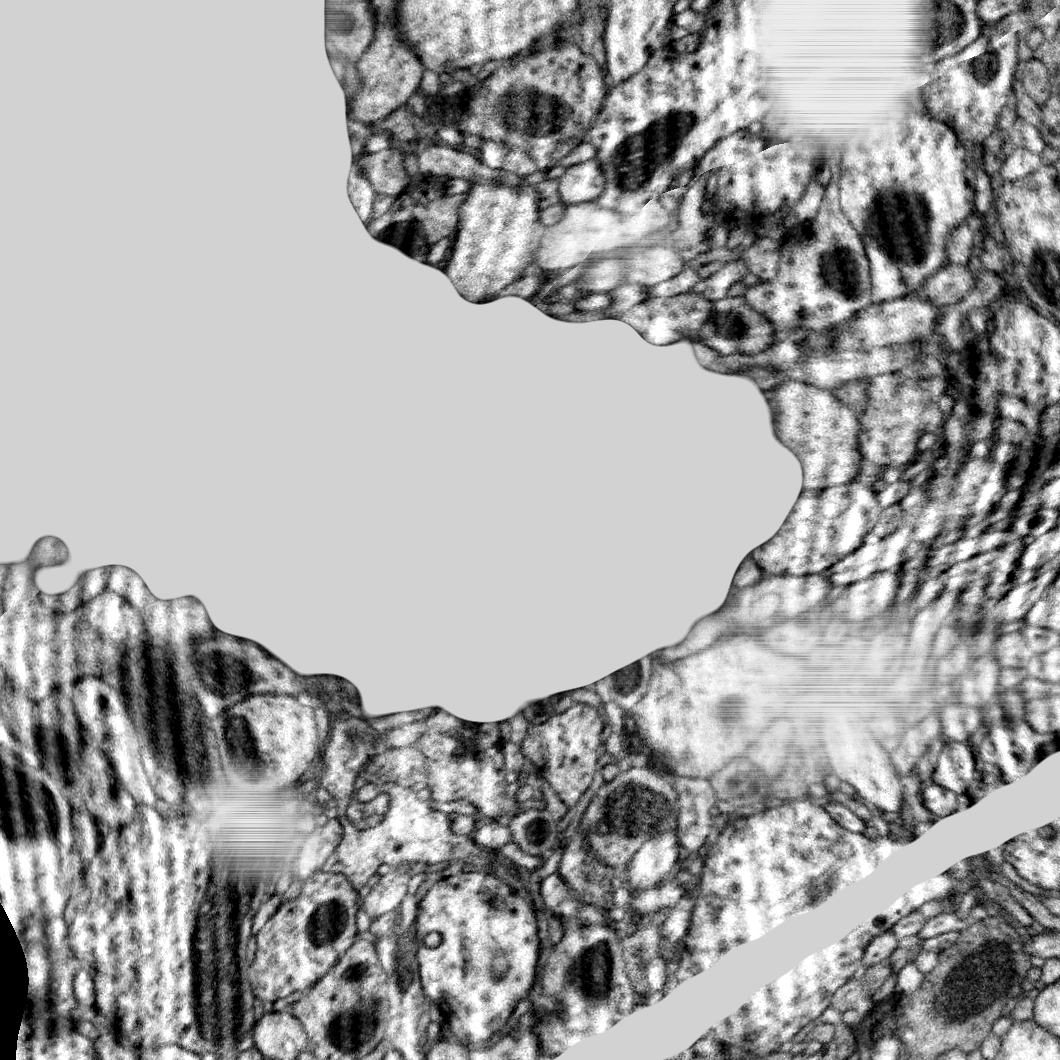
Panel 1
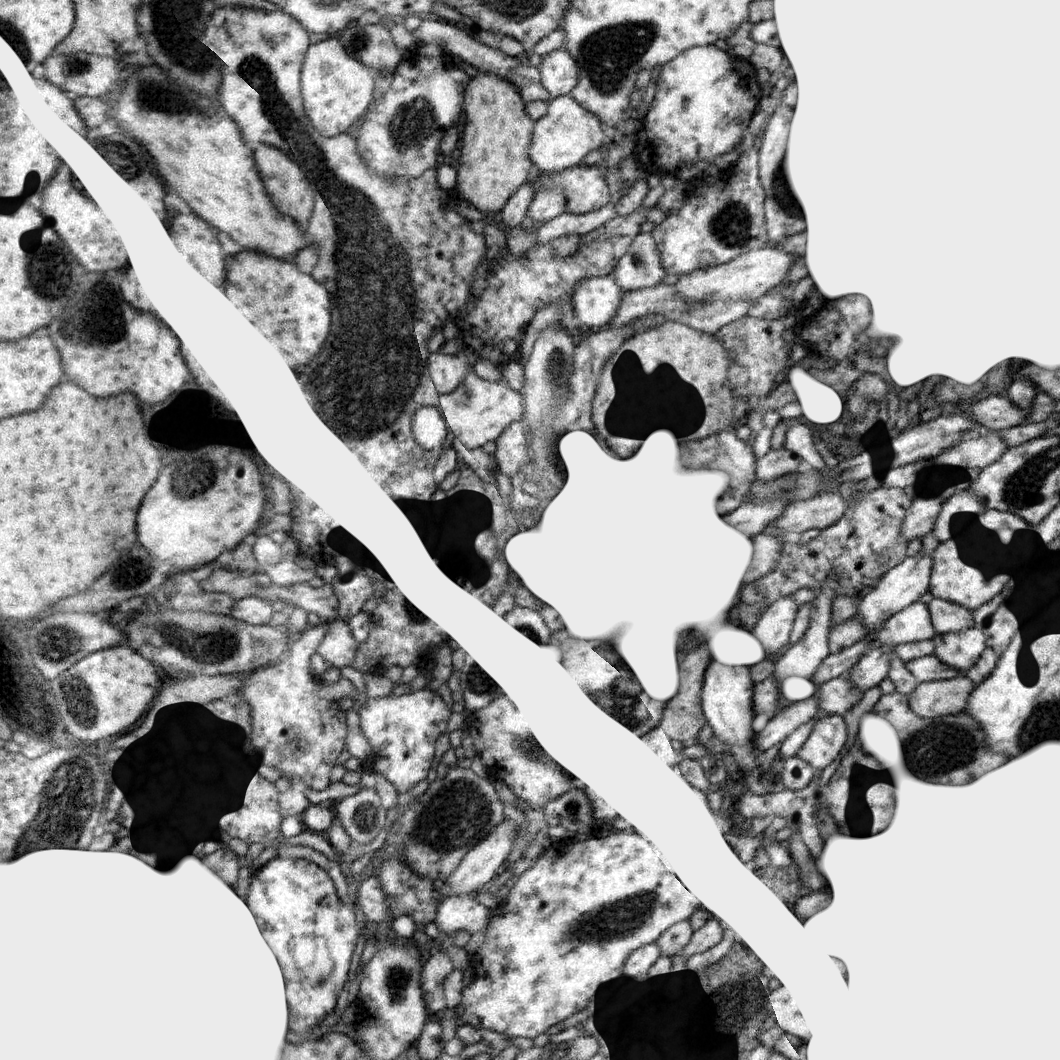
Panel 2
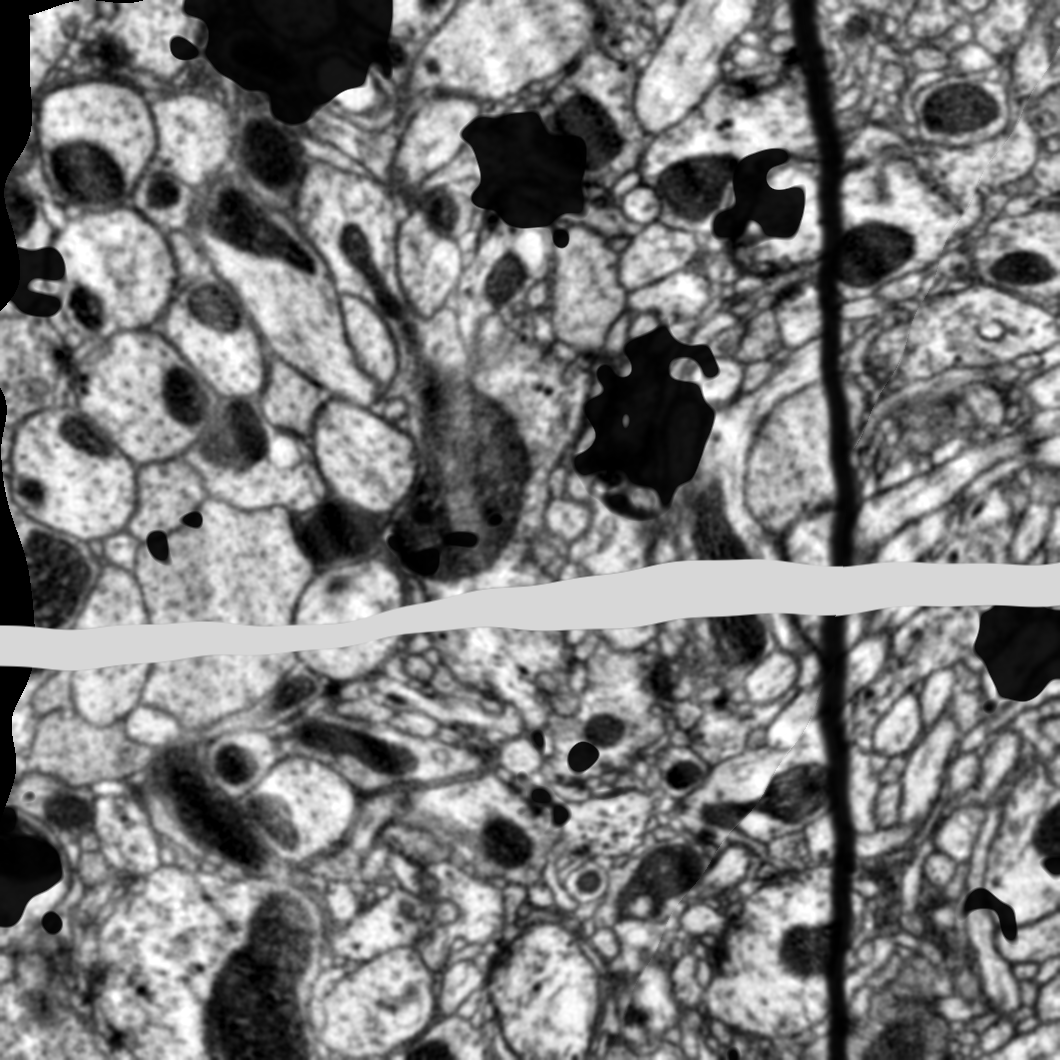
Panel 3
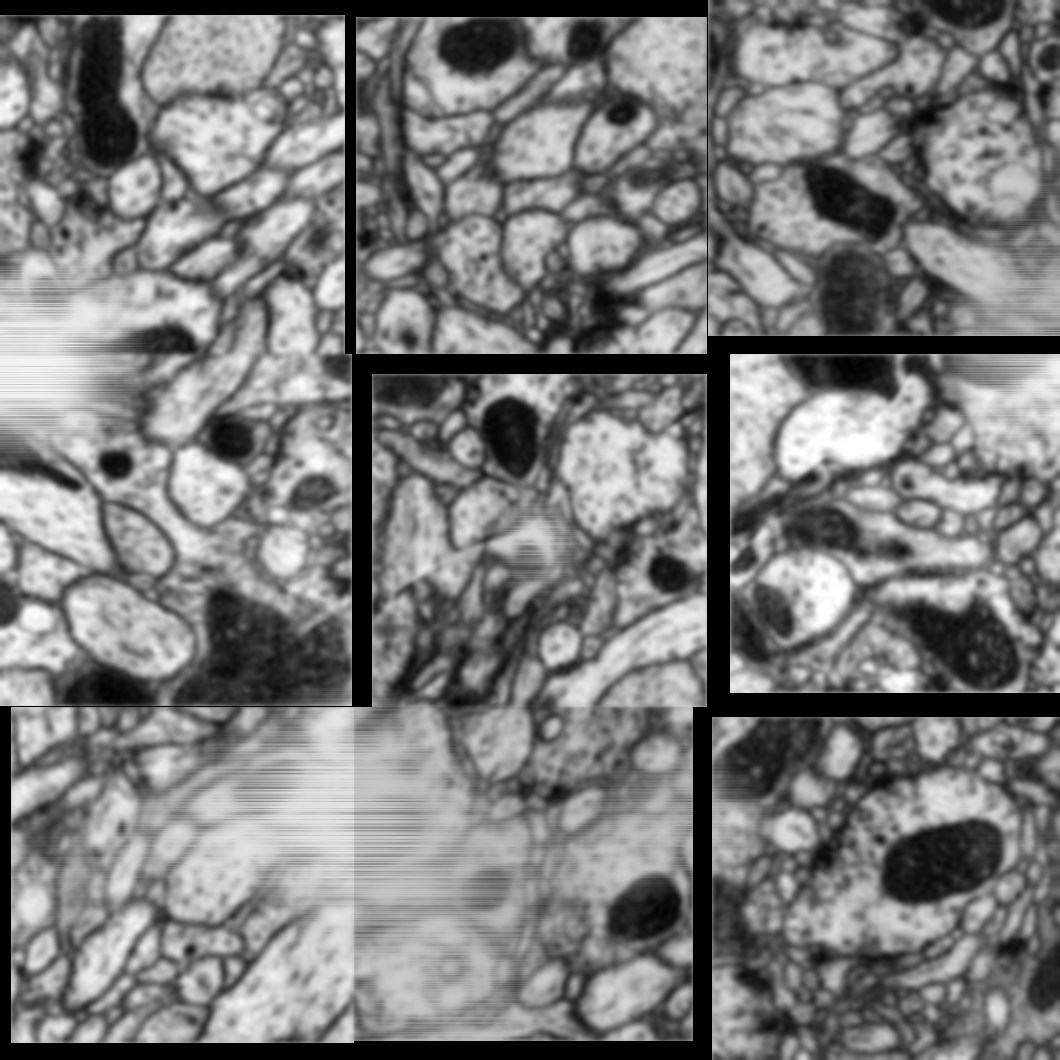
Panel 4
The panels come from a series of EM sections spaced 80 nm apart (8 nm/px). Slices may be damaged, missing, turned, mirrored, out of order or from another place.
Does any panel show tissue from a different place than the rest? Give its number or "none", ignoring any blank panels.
none

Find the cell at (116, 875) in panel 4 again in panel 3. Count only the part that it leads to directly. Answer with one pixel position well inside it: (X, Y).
(1033, 527)

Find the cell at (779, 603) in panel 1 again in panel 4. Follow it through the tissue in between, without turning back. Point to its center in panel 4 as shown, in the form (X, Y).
(173, 229)

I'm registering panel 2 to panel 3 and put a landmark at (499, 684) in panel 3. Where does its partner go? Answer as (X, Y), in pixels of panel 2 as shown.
(334, 560)

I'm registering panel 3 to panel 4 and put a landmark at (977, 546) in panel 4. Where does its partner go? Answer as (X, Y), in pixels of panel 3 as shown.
(475, 757)

